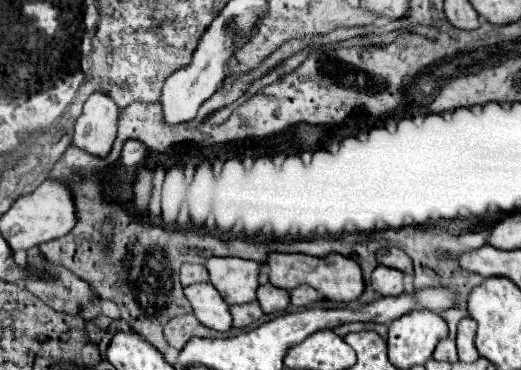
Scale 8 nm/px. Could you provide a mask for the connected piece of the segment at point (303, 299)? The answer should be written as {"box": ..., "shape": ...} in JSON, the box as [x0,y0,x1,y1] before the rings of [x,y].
{"box":[290,286,318,308],"shape":[[[298,286],[294,290],[290,290],[290,304],[296,308],[304,308],[304,306],[312,306],[318,300],[318,292],[314,288],[308,286]]]}

